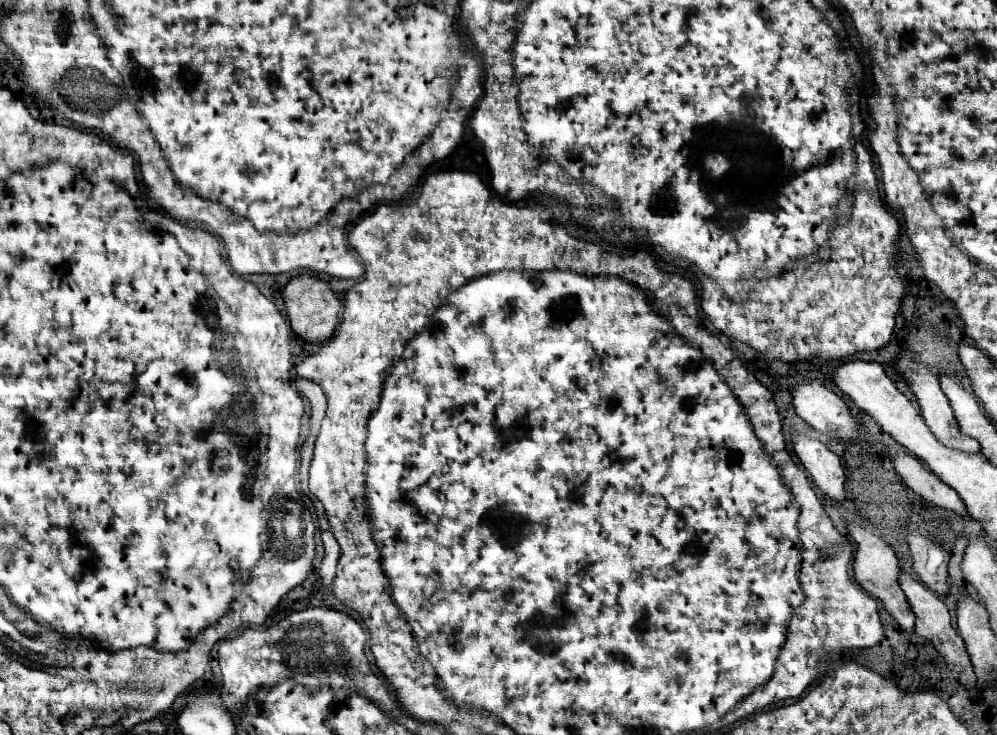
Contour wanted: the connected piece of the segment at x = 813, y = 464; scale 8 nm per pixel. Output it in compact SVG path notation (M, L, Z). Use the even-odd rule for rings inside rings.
M794 432L794 452L804 464L804 468L810 472L814 484L832 500L844 502L846 476L836 454L830 452L826 444L808 438L800 432Z

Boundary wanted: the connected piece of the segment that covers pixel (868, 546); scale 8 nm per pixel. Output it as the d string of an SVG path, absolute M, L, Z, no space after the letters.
M848 524L848 532L852 534L852 538L858 544L858 552L856 552L856 560L854 560L854 574L856 574L858 584L866 592L870 592L878 600L882 600L884 608L894 616L894 620L902 626L902 630L912 634L914 632L914 612L910 610L910 604L908 604L908 600L906 600L906 596L904 596L904 592L898 584L900 566L898 566L898 558L896 558L894 550L884 540L880 540L878 536L866 532L858 524Z

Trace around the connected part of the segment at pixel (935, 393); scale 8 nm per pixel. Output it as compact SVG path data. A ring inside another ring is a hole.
M902 354L902 356L900 356L898 368L900 368L900 372L906 376L910 390L916 394L916 398L918 398L918 402L920 402L922 416L924 416L924 420L926 420L930 432L932 432L942 444L946 444L946 446L950 446L950 448L958 448L960 452L980 452L980 444L978 444L974 438L970 438L970 436L966 436L966 434L960 432L958 422L956 422L956 418L954 418L954 412L952 412L952 408L950 408L950 402L948 402L946 394L940 390L938 378L936 378L928 368L924 368L924 366L916 364L916 360L908 358L908 354Z

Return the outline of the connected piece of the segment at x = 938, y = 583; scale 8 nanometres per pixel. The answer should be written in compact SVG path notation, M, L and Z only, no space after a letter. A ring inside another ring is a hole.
M908 534L910 554L912 554L912 568L920 576L920 580L936 594L948 594L950 582L948 582L948 560L950 554L940 548L936 542L920 536L920 534Z

